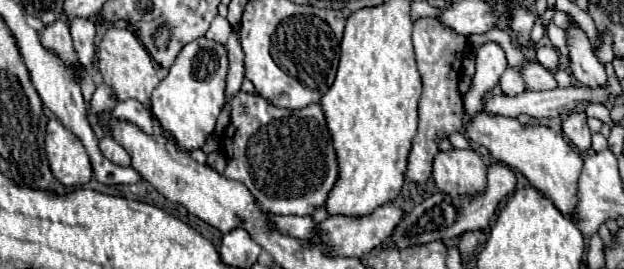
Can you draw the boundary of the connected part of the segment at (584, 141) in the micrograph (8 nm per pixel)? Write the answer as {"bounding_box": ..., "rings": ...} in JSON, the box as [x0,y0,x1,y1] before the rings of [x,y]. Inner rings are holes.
{"bounding_box":[561,111,591,151],"rings":[[[573,111],[573,113],[569,113],[567,119],[563,119],[561,127],[563,127],[563,133],[571,139],[571,143],[579,151],[587,151],[591,147],[591,131],[587,127],[587,115],[585,115],[585,111]]]}

